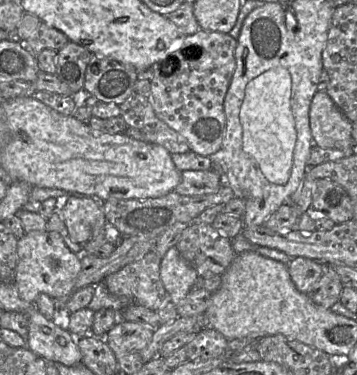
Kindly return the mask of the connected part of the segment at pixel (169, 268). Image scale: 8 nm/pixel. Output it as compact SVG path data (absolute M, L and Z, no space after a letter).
M174 246L161 259L160 277L170 301L177 306L192 290L199 275Z

